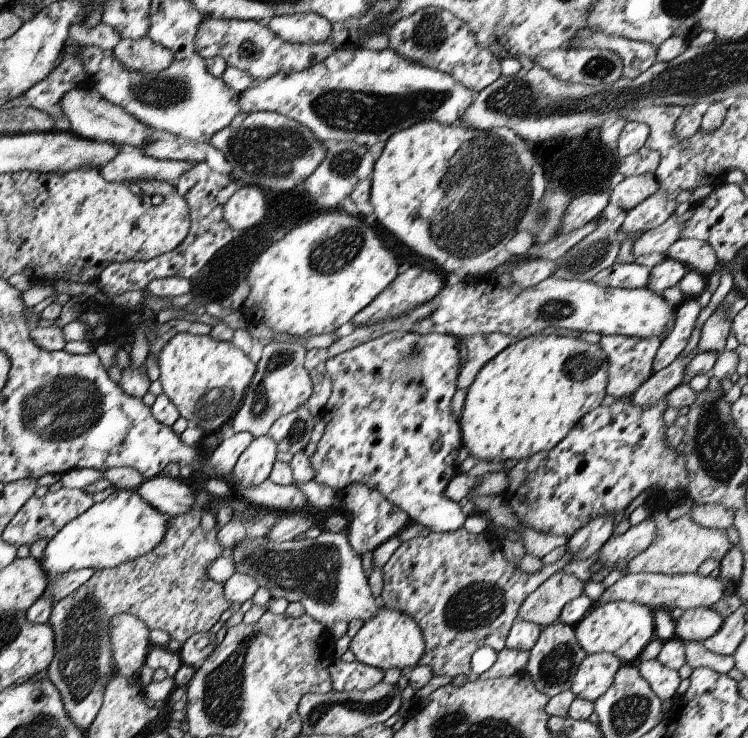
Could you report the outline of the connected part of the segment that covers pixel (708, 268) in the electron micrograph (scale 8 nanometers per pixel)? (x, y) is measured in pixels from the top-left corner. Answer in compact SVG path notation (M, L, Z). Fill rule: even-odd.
M679 238L666 250L666 256L680 261L708 280L719 260L713 246L697 238Z

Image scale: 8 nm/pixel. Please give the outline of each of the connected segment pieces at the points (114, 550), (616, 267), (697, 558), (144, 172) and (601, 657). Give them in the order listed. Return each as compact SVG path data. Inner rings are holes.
M117 489L103 502L94 503L84 514L68 522L47 542L39 559L48 583L68 570L108 570L154 550L168 532L168 514L142 500L137 490Z
M614 263L612 266L598 272L592 282L598 286L634 289L648 287L650 270L644 265L636 263Z
M662 506L655 508L652 514L656 524L656 540L644 552L635 556L626 566L627 573L664 573L665 575L696 573L700 564L706 560L720 562L732 543L728 539L726 529L706 528L696 524L690 515L683 515L678 519L669 520L666 509Z
M134 150L130 153L116 154L108 164L100 168L100 174L106 182L174 182L194 165L193 162L157 159Z
M609 652L586 655L574 675L571 691L582 700L596 702L612 686L622 665L621 660Z

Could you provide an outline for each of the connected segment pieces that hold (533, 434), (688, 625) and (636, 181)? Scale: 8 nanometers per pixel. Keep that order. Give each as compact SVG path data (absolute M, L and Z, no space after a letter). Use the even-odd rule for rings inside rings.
M530 335L525 339L514 341L510 346L507 346L500 354L497 354L480 368L480 372L476 374L474 382L468 387L468 393L465 398L462 415L459 417L460 432L462 432L462 446L467 448L469 456L478 460L486 460L486 462L503 461L506 460L522 460L530 458L540 451L549 451L554 448L578 422L583 416L586 416L588 412L598 408L606 396L606 384L608 384L608 358L604 354L604 350L598 346L598 343L591 344L580 340L580 338L567 338L566 336L536 336Z
M694 608L694 610L686 610L675 621L676 637L683 641L706 640L710 636L714 636L715 632L722 626L724 618L712 608Z
M654 173L624 177L624 180L610 189L609 202L618 211L630 212L652 194L658 192L658 182Z

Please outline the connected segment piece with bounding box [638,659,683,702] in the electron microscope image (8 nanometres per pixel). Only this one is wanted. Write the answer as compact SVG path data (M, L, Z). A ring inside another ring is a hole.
M658 659L639 662L638 665L640 674L648 681L650 688L660 697L660 700L666 702L673 699L680 683L683 682L679 671L662 666Z

